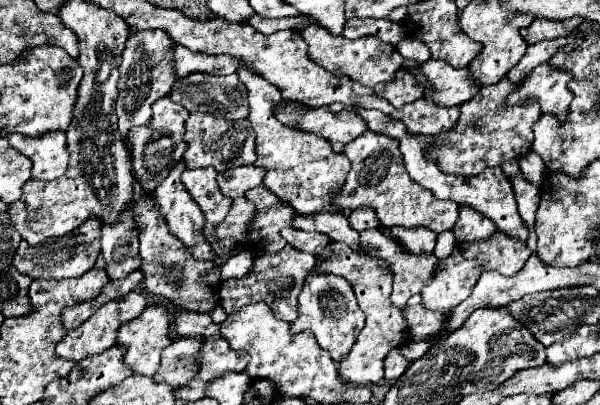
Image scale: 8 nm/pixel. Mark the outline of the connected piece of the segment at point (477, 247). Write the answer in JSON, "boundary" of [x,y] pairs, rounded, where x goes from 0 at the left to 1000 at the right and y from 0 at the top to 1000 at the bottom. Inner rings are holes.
{"boundary":[[[833,570],[823,585],[817,585],[813,595],[760,605],[753,630],[730,644],[730,669],[723,669],[717,704],[710,704],[707,719],[700,723],[703,728],[703,753],[717,758],[717,768],[743,773],[743,768],[757,763],[763,748],[770,748],[783,728],[787,709],[793,704],[797,684],[807,669],[830,669],[830,674],[837,674],[843,684],[853,684],[873,659],[883,625],[887,620],[880,615],[880,605],[873,595],[837,580]]]}

